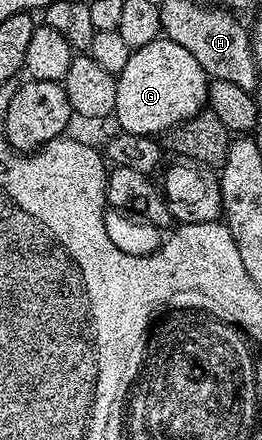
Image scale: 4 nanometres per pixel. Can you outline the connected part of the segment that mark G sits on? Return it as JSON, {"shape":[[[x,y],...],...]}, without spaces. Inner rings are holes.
{"shape":[[[160,38],[149,42],[149,46],[134,49],[129,62],[125,62],[125,70],[121,70],[117,77],[117,102],[114,114],[120,129],[129,135],[154,138],[160,134],[166,134],[171,128],[175,128],[181,122],[204,111],[208,83],[209,78],[205,74],[205,70],[201,70],[201,62],[197,62],[197,58],[193,58],[193,54],[189,54],[189,50],[177,46],[177,42]]]}

